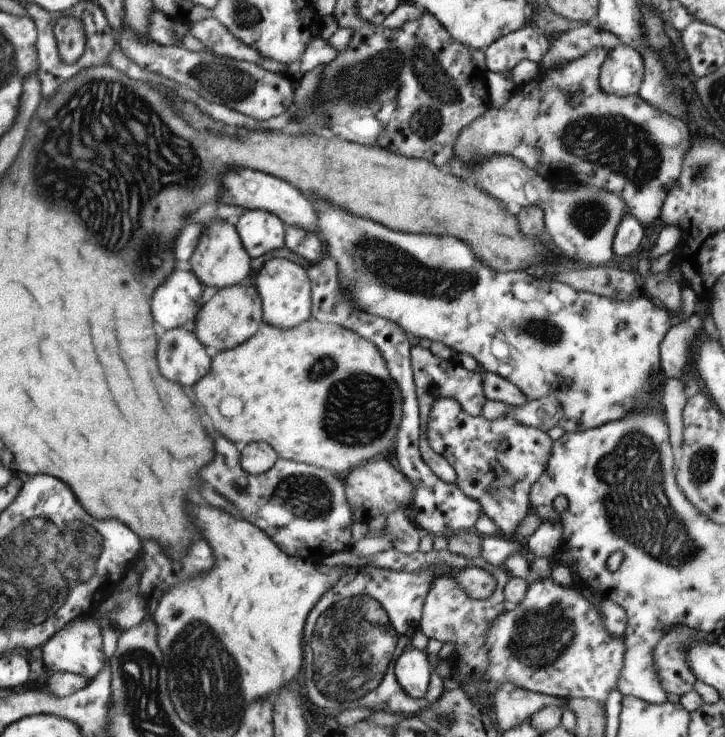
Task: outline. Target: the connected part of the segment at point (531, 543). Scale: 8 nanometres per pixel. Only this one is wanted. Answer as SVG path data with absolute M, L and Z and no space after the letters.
M558 521L542 522L535 532L525 539L525 548L529 558L551 558L555 555L562 533Z

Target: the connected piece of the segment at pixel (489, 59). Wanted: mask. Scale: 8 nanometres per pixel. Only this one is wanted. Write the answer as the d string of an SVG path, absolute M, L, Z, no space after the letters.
M528 24L499 37L483 50L485 69L508 76L509 70L521 60L539 63L549 46L546 35Z

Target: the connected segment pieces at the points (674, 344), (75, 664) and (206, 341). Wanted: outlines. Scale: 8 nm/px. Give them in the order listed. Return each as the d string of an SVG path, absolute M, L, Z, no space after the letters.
M694 312L691 316L688 316L683 322L679 322L675 326L671 326L669 332L666 334L665 340L662 341L661 346L661 354L662 354L662 361L661 361L661 371L665 372L667 378L680 378L684 373L683 366L685 366L685 362L687 362L687 350L689 350L689 342L691 342L691 338L693 336L697 337L699 334L695 334L697 330L699 332L703 330L701 328L701 318L698 312Z
M85 616L69 623L63 630L54 634L47 643L42 646L42 658L44 664L54 672L78 673L81 676L91 678L91 681L99 676L99 672L105 668L107 654L103 650L102 625L95 616Z
M235 284L218 289L209 295L201 312L197 314L194 331L205 346L223 352L233 350L253 338L259 332L263 321L263 299L256 285Z

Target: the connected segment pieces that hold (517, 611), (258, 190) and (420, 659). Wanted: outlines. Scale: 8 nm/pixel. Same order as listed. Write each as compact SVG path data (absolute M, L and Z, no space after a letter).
M535 576L535 580L527 585L525 598L519 604L509 607L507 612L495 618L495 622L491 622L487 628L486 648L490 657L483 678L487 682L511 682L531 692L567 700L593 698L600 704L605 702L611 690L616 689L626 652L623 639L607 634L596 606L577 592L577 588L563 588L542 576Z
M237 168L229 170L223 178L223 190L219 201L223 204L245 208L246 211L259 209L278 215L286 226L297 226L305 232L318 235L317 218L315 207L306 195L297 190L291 183L277 176L253 170L253 168Z
M408 646L395 660L396 681L403 692L413 700L425 696L429 674L431 674L431 668L425 652L419 652L415 647Z

